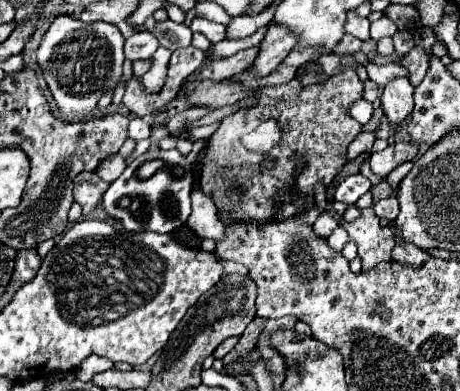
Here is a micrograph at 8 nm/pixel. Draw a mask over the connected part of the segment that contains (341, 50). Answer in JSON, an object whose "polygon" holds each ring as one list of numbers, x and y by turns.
{"polygon":[[344,35,342,41,340,41,340,45,338,45,338,49,336,49,334,53,336,53,338,57,344,57,344,55,350,55,350,53,356,53,356,51,360,49,360,45,362,45,360,39,356,39,356,37,352,37,352,35]]}

